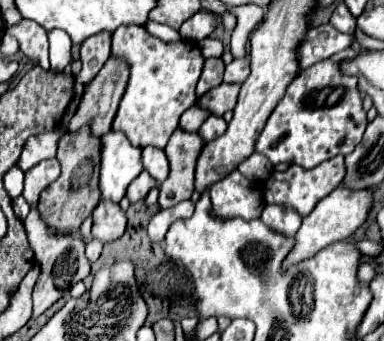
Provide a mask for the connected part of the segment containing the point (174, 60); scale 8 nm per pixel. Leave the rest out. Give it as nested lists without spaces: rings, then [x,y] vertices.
[[[122,25],[114,31],[112,55],[128,59],[130,65],[128,89],[122,97],[112,129],[124,131],[128,139],[140,147],[156,145],[164,149],[172,131],[178,127],[180,115],[196,103],[196,83],[204,65],[198,43],[188,43],[184,39],[164,43],[150,35],[142,25]]]

